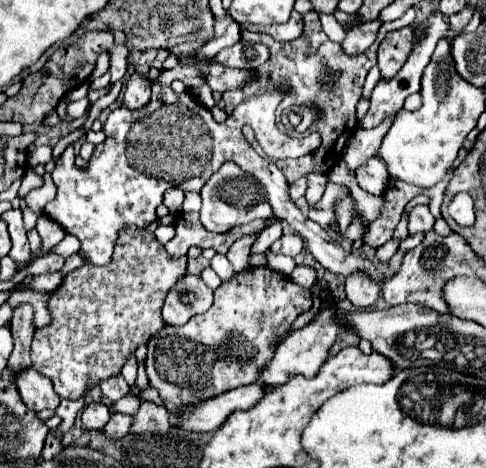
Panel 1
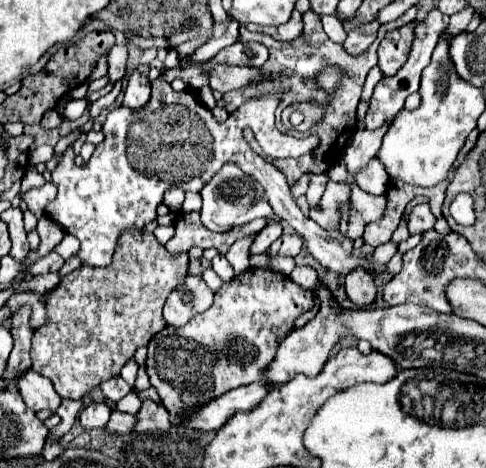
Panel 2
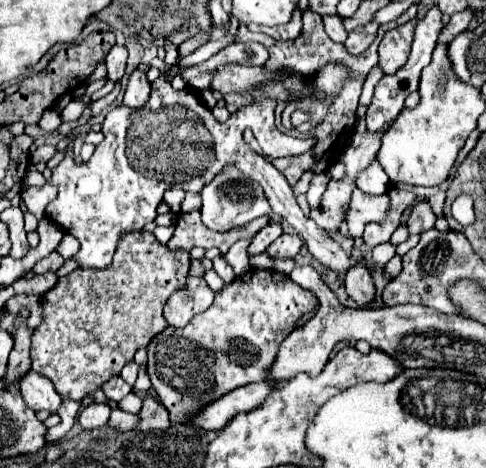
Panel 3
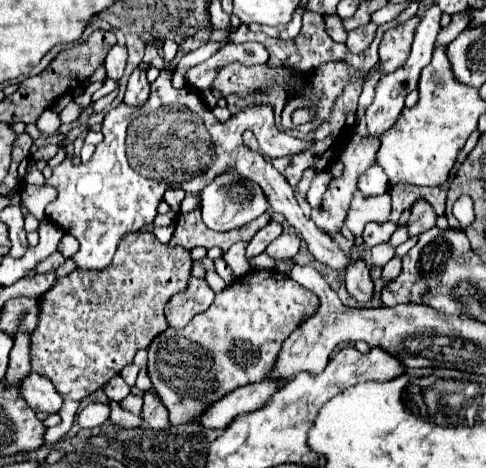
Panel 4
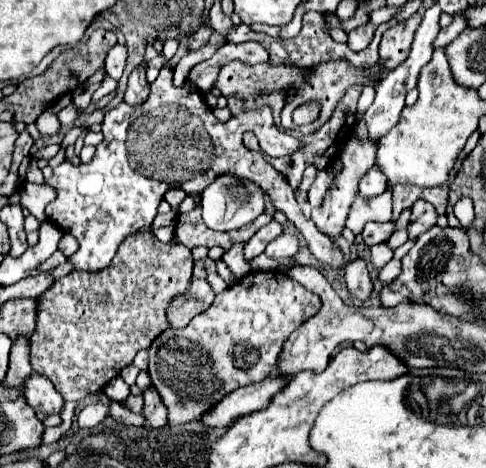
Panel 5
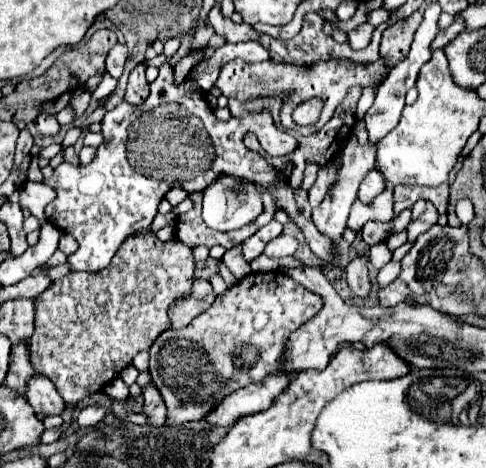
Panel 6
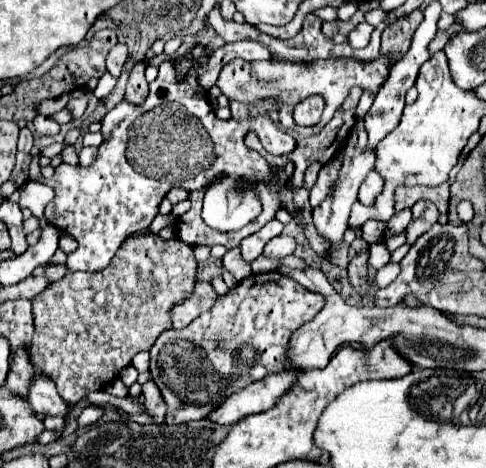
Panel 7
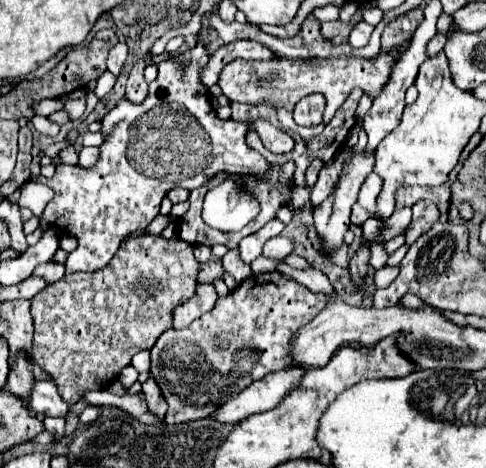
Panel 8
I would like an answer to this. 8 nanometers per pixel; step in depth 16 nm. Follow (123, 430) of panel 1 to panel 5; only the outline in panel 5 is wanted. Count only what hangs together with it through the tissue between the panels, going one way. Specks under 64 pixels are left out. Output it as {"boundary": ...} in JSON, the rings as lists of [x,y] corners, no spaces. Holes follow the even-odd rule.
{"boundary":[[[112,401],[112,404],[110,404],[110,414],[112,414],[120,424],[124,424],[124,426],[141,426],[145,422],[145,418],[142,414],[134,414],[134,412],[126,410],[120,402],[116,401]]]}

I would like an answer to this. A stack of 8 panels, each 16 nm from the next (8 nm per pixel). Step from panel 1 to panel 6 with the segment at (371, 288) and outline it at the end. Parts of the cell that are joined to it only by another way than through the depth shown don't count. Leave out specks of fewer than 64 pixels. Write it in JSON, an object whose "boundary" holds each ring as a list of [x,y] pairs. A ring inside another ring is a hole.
{"boundary":[[[358,254],[348,266],[346,266],[346,278],[352,288],[352,292],[360,298],[366,298],[370,292],[370,280],[368,280],[368,256]]]}

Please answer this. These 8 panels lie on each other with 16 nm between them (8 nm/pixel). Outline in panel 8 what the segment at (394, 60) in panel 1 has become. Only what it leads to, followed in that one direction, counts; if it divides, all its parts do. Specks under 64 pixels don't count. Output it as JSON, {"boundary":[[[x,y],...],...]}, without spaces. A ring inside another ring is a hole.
{"boundary":[[[412,8],[410,12],[398,16],[396,20],[388,22],[382,34],[382,50],[394,50],[406,44],[406,40],[410,40],[410,36],[414,34],[414,30],[418,28],[418,24],[422,22],[424,14],[422,8]]]}

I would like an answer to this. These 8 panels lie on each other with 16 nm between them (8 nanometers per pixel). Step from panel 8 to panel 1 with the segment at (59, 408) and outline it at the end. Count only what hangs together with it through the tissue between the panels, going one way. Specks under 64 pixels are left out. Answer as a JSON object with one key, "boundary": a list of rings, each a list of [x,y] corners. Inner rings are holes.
{"boundary":[[[28,368],[28,370],[20,372],[14,378],[14,382],[18,386],[18,392],[20,392],[24,404],[30,410],[40,412],[44,408],[50,408],[50,410],[58,408],[60,396],[54,392],[52,382],[44,374],[34,372],[34,368]]]}

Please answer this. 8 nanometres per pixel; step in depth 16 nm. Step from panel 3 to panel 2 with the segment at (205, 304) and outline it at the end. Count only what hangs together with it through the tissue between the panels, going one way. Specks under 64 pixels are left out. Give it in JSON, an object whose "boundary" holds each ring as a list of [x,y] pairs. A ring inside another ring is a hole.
{"boundary":[[[188,276],[184,288],[178,288],[168,296],[164,304],[164,320],[170,326],[184,326],[188,320],[200,312],[206,312],[212,306],[214,292],[198,276]]]}

